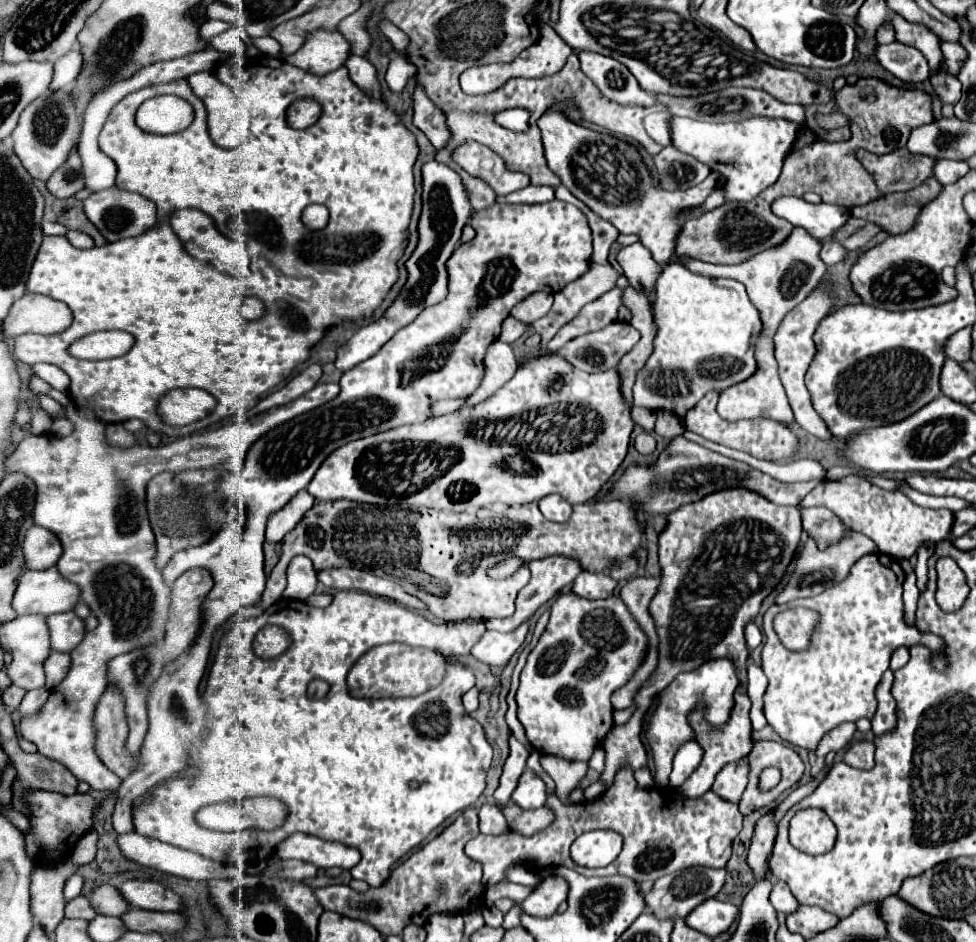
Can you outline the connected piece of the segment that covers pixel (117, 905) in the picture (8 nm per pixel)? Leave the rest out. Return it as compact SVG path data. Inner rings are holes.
M103 883L103 885L99 885L97 889L93 889L91 891L91 905L93 905L93 909L97 911L97 913L101 913L101 915L121 915L125 909L129 909L129 905L127 905L127 901L119 895L119 891L113 887L113 885L109 885L109 883Z

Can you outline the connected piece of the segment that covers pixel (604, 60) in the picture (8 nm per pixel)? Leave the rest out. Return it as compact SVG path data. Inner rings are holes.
M581 51L579 61L581 61L581 71L595 83L595 87L609 101L617 101L621 105L641 105L641 107L657 103L655 95L641 89L637 79L619 61L591 51Z

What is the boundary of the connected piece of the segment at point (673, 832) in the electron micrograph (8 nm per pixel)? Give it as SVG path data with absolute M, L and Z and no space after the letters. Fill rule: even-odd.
M623 769L615 777L615 785L607 791L607 795L595 801L583 801L577 805L567 805L559 801L555 795L549 797L547 807L555 811L555 821L541 833L533 837L523 837L519 833L505 833L499 837L493 835L477 835L465 845L465 853L483 865L485 887L505 881L505 869L509 865L529 865L535 871L569 865L583 875L627 875L633 877L637 883L641 881L655 881L663 875L675 873L679 869L691 865L705 865L705 867L725 867L731 857L733 839L741 831L743 815L739 813L735 803L721 799L717 793L707 791L701 797L685 797L683 793L671 789L667 793L659 787L641 789L631 773L631 769ZM593 829L613 829L623 835L621 854L609 863L607 867L587 869L577 865L571 855L571 843ZM713 841L723 841L723 851L713 851Z

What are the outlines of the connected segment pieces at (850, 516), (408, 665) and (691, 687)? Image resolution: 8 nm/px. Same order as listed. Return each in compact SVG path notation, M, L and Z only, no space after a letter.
M847 475L835 481L823 480L805 496L800 504L805 508L822 504L823 507L831 509L847 527L871 537L877 543L879 552L896 559L910 558L916 553L919 543L923 541L937 543L941 539L947 539L949 529L953 525L951 511L947 509L935 511L935 509L919 507L905 493L885 491L857 475Z
M381 645L367 651L349 671L347 685L353 697L361 699L399 699L417 697L431 687L437 687L445 673L445 661L429 649L413 649L409 645Z
M717 659L717 661L709 661L709 663L701 665L701 669L695 669L693 673L677 675L675 681L659 693L659 701L649 715L649 723L647 723L647 731L645 731L645 739L647 739L647 745L653 755L653 763L655 763L653 777L655 777L657 785L661 785L661 787L669 785L671 761L673 761L677 747L695 737L693 727L689 725L691 711L697 705L703 705L705 707L703 709L705 721L711 727L725 725L731 717L731 711L733 711L733 693L735 693L737 685L739 685L739 681L737 681L733 663L729 659Z

